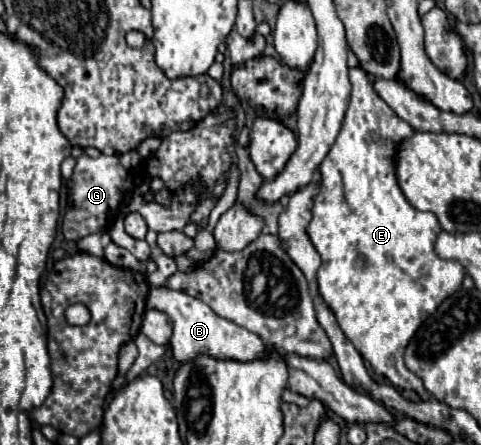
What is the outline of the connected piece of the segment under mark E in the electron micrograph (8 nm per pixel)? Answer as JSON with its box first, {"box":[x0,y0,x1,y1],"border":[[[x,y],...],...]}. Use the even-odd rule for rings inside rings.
{"box":[307,69,465,401],"border":[[[349,69],[351,79],[351,101],[343,119],[343,127],[337,141],[329,149],[327,157],[319,165],[321,173],[321,193],[315,197],[313,219],[307,233],[319,251],[323,265],[317,271],[319,293],[329,303],[335,313],[343,333],[359,349],[359,353],[371,363],[375,373],[385,375],[399,389],[413,389],[423,401],[431,395],[421,387],[419,377],[415,377],[403,363],[403,351],[409,339],[415,335],[419,325],[435,313],[439,305],[458,291],[465,277],[465,267],[459,261],[445,261],[435,253],[435,239],[441,233],[441,225],[433,213],[423,213],[415,209],[403,195],[397,173],[395,157],[401,141],[409,139],[415,129],[407,125],[395,111],[375,93],[363,69]],[[363,259],[361,269],[357,261]]]}

